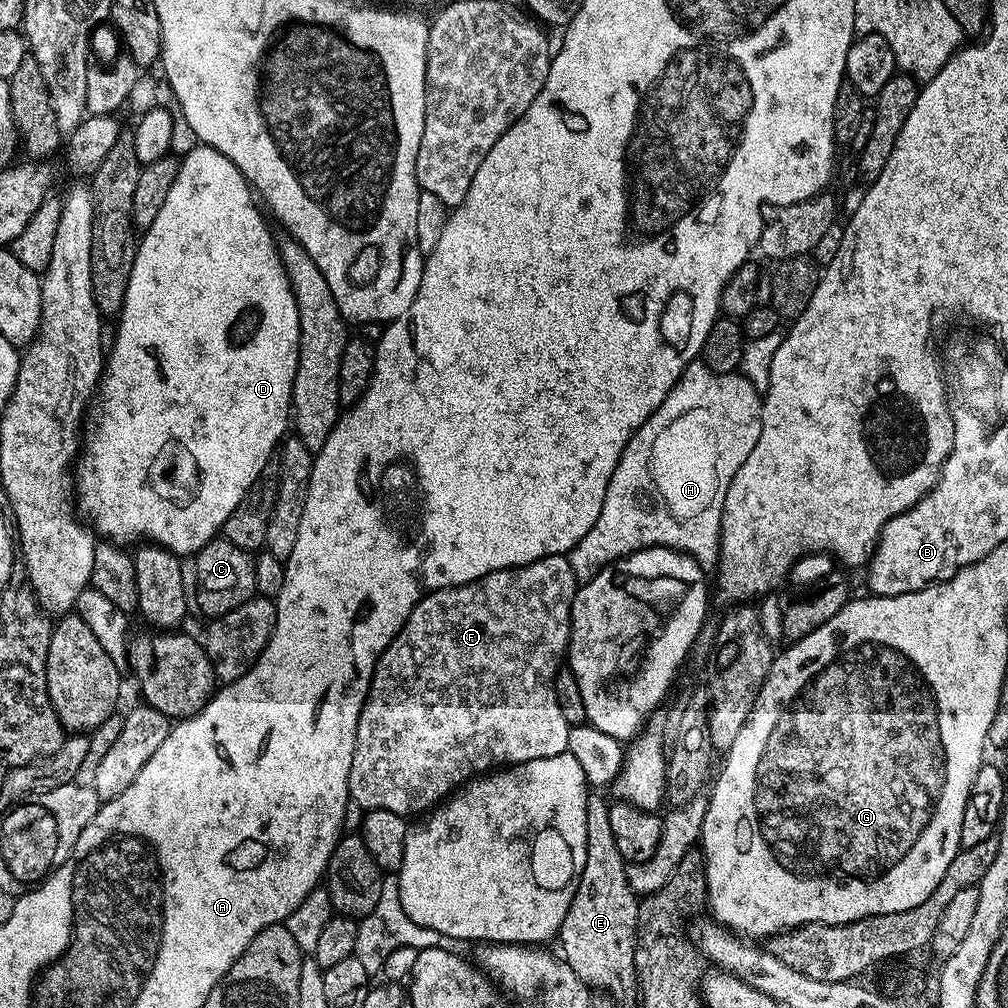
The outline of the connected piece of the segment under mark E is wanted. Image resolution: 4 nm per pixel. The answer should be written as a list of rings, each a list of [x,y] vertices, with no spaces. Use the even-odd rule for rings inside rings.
[[[589,795],[586,802],[586,866],[582,866],[580,881],[576,887],[574,898],[570,902],[570,910],[566,910],[566,918],[562,918],[558,945],[564,953],[564,963],[574,970],[574,974],[589,989],[607,992],[621,1006],[635,1001],[638,996],[636,982],[636,967],[634,954],[636,953],[636,927],[638,926],[638,910],[640,900],[626,878],[628,864],[618,854],[618,846],[614,842],[614,829],[610,827],[609,801],[603,800],[603,795]]]

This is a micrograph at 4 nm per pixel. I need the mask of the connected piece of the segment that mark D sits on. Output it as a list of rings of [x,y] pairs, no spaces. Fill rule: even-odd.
[[[197,143],[182,156],[178,176],[174,178],[174,186],[170,186],[170,194],[166,194],[162,210],[158,210],[158,218],[154,218],[154,226],[147,228],[139,237],[132,258],[130,286],[126,286],[124,305],[115,321],[116,337],[112,344],[110,340],[110,351],[98,385],[100,409],[96,412],[96,425],[92,428],[92,437],[83,441],[74,465],[74,496],[78,501],[79,511],[83,519],[90,522],[91,527],[105,541],[121,546],[128,546],[131,540],[151,542],[181,558],[191,557],[205,548],[211,540],[217,539],[226,520],[245,503],[246,497],[257,487],[256,479],[263,474],[268,459],[271,456],[273,459],[278,445],[285,439],[284,431],[287,428],[289,431],[292,387],[300,349],[298,306],[294,302],[294,290],[290,290],[286,270],[280,261],[277,237],[272,237],[272,232],[268,229],[269,221],[266,216],[264,221],[263,215],[265,213],[258,207],[252,186],[240,173],[240,168],[234,166],[234,162],[226,158],[226,154],[218,154],[218,150]]]

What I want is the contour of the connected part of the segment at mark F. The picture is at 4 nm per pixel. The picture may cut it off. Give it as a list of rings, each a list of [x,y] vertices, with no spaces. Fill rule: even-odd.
[[[567,555],[547,556],[521,568],[498,570],[469,584],[457,588],[439,588],[436,592],[430,592],[422,597],[414,606],[410,618],[406,618],[402,630],[376,661],[372,685],[362,706],[362,714],[358,718],[354,758],[350,762],[348,794],[351,803],[357,804],[361,810],[381,808],[408,818],[411,817],[411,812],[427,813],[449,794],[455,793],[469,780],[481,774],[491,773],[501,766],[530,762],[534,758],[554,758],[554,754],[567,752],[570,726],[566,718],[562,718],[562,710],[558,707],[554,682],[568,651],[568,640],[572,637],[572,603],[576,597],[577,587],[578,581]]]

